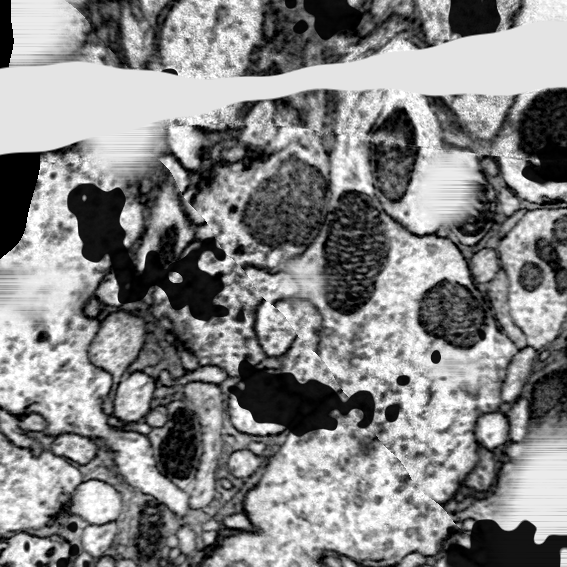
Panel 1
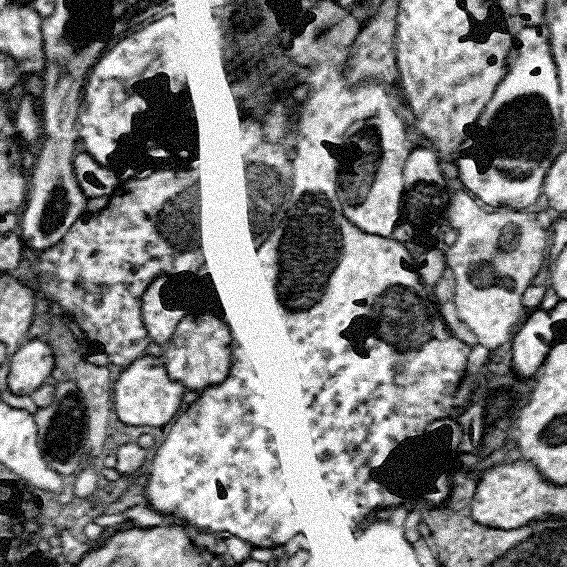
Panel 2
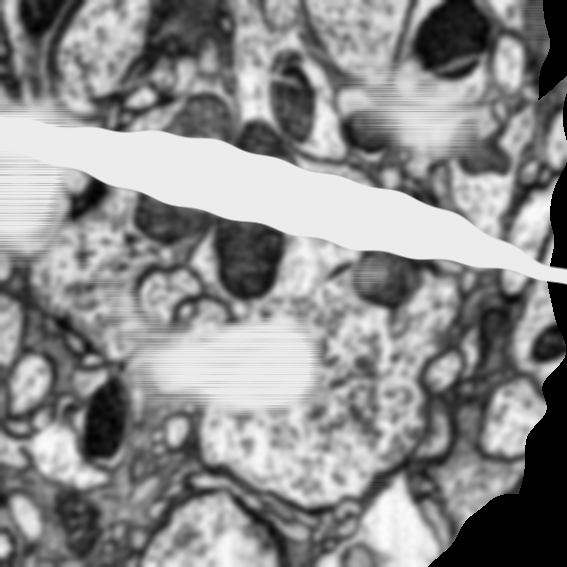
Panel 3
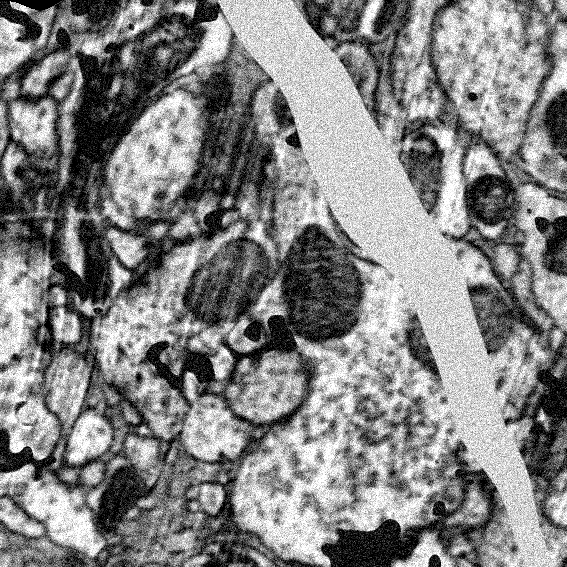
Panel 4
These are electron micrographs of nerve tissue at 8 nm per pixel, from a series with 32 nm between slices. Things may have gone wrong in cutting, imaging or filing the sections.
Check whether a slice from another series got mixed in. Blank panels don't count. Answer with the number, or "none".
none

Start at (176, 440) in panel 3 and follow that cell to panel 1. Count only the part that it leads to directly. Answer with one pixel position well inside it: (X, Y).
(242, 465)

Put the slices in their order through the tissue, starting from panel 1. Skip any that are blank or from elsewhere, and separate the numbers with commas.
1, 2, 3, 4

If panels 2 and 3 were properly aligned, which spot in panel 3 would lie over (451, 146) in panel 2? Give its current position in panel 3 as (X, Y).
(379, 77)

